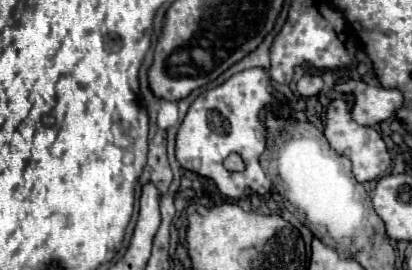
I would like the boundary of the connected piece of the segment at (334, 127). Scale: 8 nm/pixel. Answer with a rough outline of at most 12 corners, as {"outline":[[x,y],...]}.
{"outline":[[344,98],[326,110],[324,136],[348,156],[358,182],[390,166],[374,128],[356,124]]}

